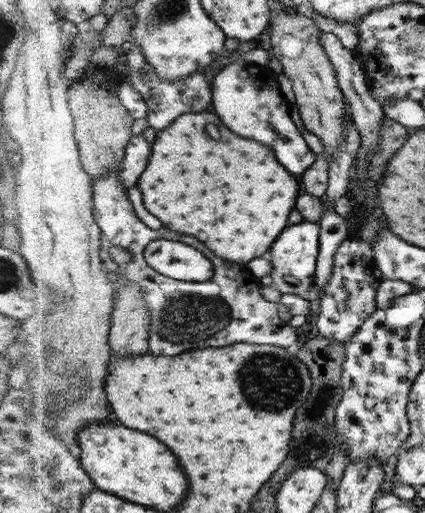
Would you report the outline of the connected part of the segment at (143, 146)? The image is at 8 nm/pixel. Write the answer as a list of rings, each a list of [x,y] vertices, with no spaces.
[[[135,134],[128,147],[127,158],[123,162],[123,169],[120,171],[121,179],[125,187],[133,187],[139,183],[141,175],[149,167],[153,155],[153,145],[149,139],[142,134]]]

